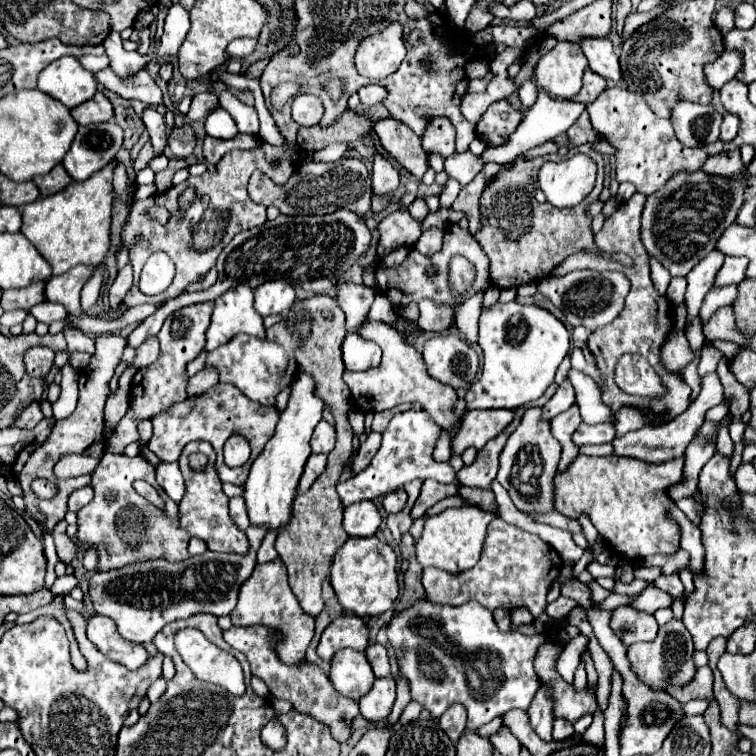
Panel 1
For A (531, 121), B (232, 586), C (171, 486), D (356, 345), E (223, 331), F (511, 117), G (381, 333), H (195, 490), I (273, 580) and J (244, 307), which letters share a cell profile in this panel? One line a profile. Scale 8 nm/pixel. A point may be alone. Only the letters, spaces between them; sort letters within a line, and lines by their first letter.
A
B
C
D
E J
F
G
H
I

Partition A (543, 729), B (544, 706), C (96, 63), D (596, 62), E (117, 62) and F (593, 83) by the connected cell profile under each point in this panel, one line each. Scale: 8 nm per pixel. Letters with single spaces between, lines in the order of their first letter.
A B
C
D
E
F

